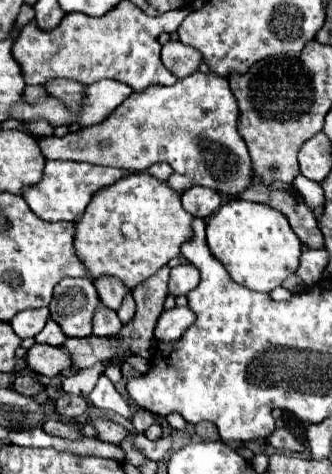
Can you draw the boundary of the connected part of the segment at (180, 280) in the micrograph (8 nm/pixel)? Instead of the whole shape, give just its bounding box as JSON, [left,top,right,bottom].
[168,263,200,295]

